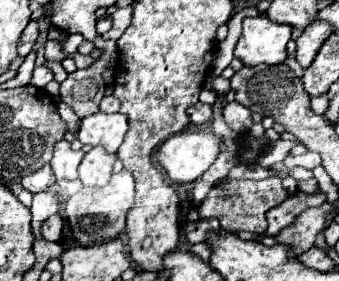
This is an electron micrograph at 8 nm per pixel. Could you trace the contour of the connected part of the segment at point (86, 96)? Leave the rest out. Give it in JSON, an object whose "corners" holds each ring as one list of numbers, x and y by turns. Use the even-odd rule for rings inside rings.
{"corners":[[99,35,93,43,103,49,103,57,97,59,91,67,71,73,61,83,61,101,67,103,81,119,99,111,99,101,105,93,105,81,101,75,107,69,109,55,117,53,117,45,113,41,103,41]]}

